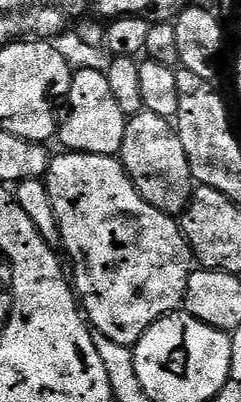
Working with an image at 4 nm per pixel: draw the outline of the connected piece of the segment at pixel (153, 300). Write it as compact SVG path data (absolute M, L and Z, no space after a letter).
M69 150L63 151L61 154L63 156L55 155L51 159L44 179L48 194L52 198L52 206L56 210L56 218L58 219L60 234L62 235L62 248L64 252L70 255L70 260L74 263L74 272L72 268L73 291L80 301L80 307L87 321L92 325L93 331L97 335L108 338L117 344L133 346L146 333L148 326L152 326L161 316L166 316L169 312L177 312L183 307L186 299L188 278L192 271L192 265L195 263L194 254L190 250L190 244L182 232L179 221L175 217L169 216L167 212L156 210L156 206L149 204L138 193L136 186L131 182L130 176L126 172L125 166L122 165L121 159L112 156L97 156L96 154L88 154L87 152L72 152Z

